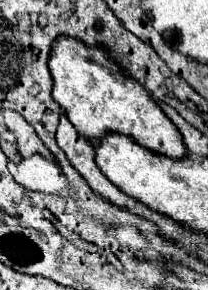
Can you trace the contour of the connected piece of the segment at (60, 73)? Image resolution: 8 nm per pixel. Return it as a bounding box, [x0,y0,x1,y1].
[49,36,187,158]

